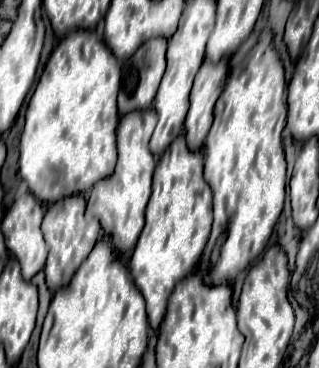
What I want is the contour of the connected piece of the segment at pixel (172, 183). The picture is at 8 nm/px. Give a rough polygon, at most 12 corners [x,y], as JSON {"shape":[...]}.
{"shape":[[203,153],[159,157],[129,271],[153,329],[207,243]]}

